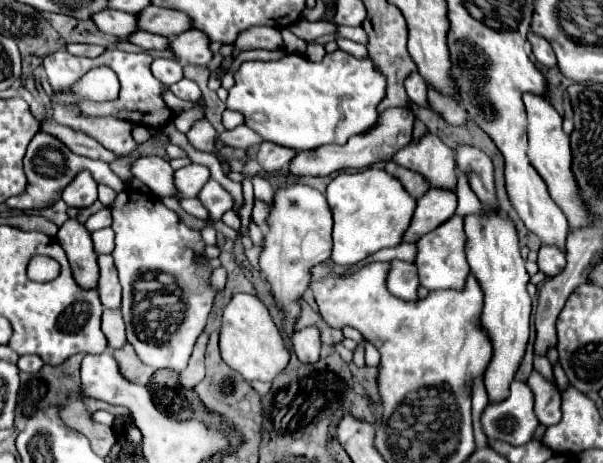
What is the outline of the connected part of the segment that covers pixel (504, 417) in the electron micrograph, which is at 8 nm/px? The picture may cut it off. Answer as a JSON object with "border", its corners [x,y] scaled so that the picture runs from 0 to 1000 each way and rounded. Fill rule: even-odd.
{"border":[[[851,825],[844,855],[831,868],[814,868],[801,898],[798,924],[808,946],[831,950],[847,963],[874,959],[894,907],[884,894],[884,847],[871,825]]]}

